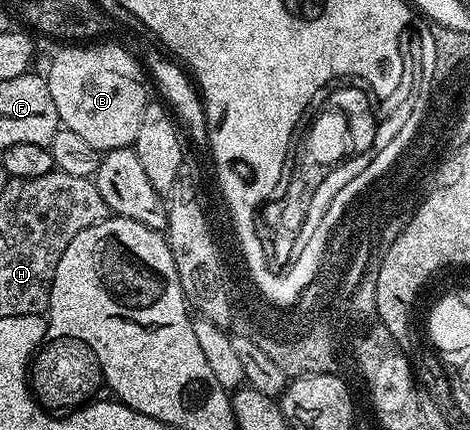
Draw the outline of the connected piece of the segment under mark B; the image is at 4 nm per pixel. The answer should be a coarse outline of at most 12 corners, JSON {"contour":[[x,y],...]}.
{"contour":[[73,43],[47,74],[57,120],[98,151],[136,142],[151,94],[121,45]]}

